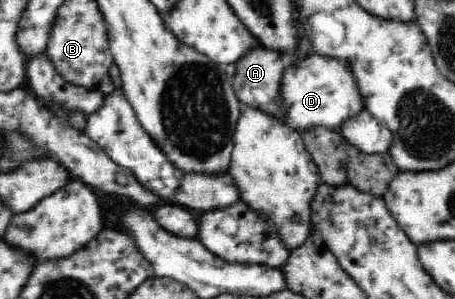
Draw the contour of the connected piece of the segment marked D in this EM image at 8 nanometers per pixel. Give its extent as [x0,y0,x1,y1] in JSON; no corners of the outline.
[275,53,364,135]

